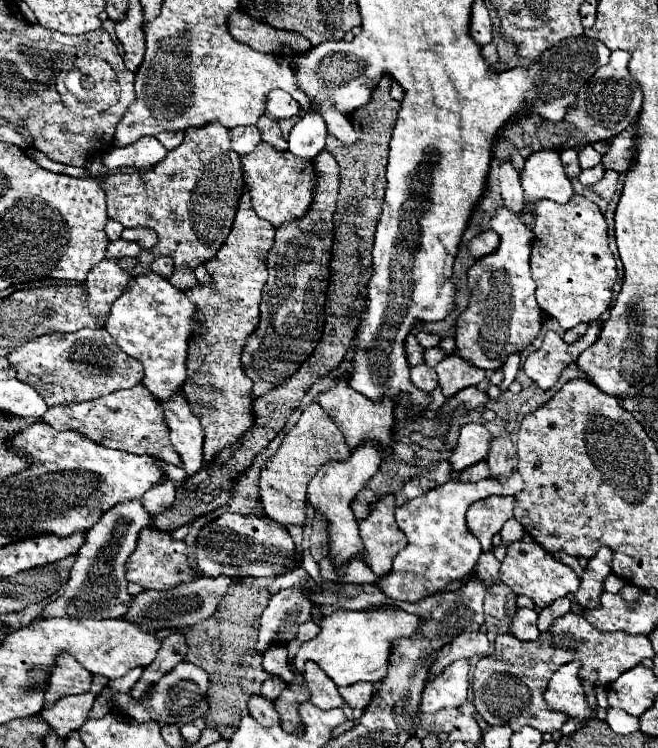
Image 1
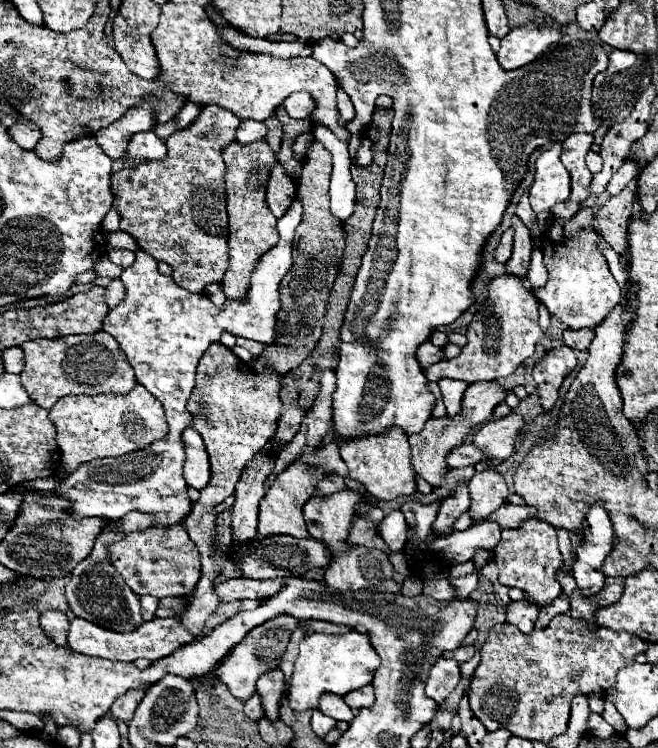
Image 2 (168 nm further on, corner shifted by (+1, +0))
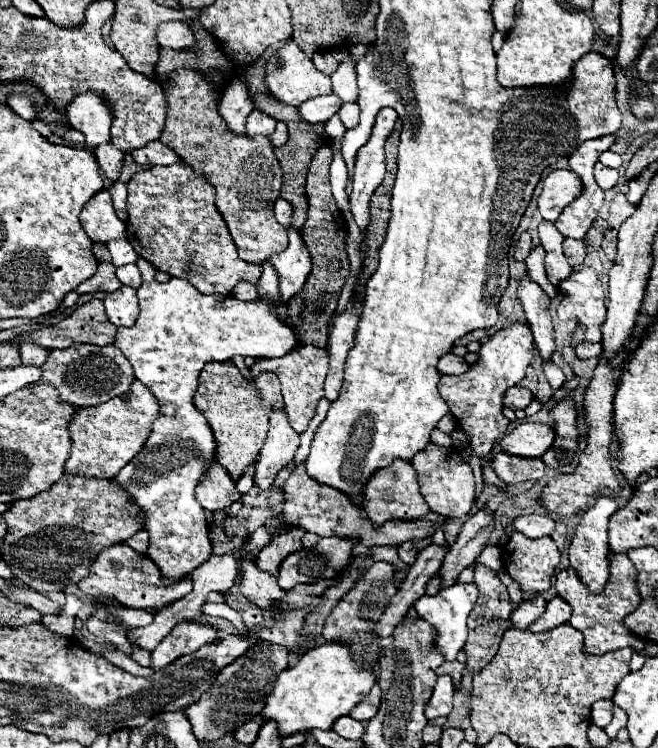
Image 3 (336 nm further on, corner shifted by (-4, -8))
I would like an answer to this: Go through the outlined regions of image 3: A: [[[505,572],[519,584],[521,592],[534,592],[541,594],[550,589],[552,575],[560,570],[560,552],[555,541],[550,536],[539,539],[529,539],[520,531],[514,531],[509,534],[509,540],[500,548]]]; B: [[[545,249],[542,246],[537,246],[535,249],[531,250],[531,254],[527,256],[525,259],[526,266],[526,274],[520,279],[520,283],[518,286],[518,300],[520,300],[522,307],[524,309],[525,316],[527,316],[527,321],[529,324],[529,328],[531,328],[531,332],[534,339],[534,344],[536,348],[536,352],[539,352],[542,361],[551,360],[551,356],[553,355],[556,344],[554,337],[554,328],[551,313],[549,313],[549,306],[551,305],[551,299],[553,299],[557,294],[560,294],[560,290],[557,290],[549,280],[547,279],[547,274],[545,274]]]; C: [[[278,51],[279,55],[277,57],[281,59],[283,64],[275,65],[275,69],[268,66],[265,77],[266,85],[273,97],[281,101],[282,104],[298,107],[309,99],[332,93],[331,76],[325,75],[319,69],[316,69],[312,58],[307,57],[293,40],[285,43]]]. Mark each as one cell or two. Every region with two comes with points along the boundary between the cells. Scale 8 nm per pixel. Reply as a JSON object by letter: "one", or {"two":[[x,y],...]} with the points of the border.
{"A":"one","B":{"two":[[526,274],[539,287],[550,300]]},"C":"one"}

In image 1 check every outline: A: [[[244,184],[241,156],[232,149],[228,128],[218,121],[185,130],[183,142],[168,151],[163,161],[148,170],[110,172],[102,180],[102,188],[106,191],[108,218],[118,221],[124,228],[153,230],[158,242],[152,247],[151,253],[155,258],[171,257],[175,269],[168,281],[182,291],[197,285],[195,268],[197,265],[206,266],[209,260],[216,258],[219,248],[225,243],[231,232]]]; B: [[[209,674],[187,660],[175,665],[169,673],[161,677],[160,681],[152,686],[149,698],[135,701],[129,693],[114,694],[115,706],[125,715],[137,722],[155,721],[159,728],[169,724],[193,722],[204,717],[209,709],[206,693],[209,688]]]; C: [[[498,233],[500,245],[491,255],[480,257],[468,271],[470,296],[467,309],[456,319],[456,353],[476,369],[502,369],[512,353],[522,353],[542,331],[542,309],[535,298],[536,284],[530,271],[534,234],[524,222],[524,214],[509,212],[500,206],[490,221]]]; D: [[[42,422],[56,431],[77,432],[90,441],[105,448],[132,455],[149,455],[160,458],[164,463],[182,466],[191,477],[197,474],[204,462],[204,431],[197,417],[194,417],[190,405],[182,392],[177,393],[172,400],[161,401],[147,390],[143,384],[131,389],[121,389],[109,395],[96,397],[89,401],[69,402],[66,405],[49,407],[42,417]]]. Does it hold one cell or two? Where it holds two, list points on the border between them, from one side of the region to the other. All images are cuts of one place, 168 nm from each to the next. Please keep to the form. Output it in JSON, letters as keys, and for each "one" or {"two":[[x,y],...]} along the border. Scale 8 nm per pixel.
{"A":"one","B":"one","C":"one","D":{"two":[[159,400],[158,403],[163,410],[169,430],[169,440],[182,465]]}}

